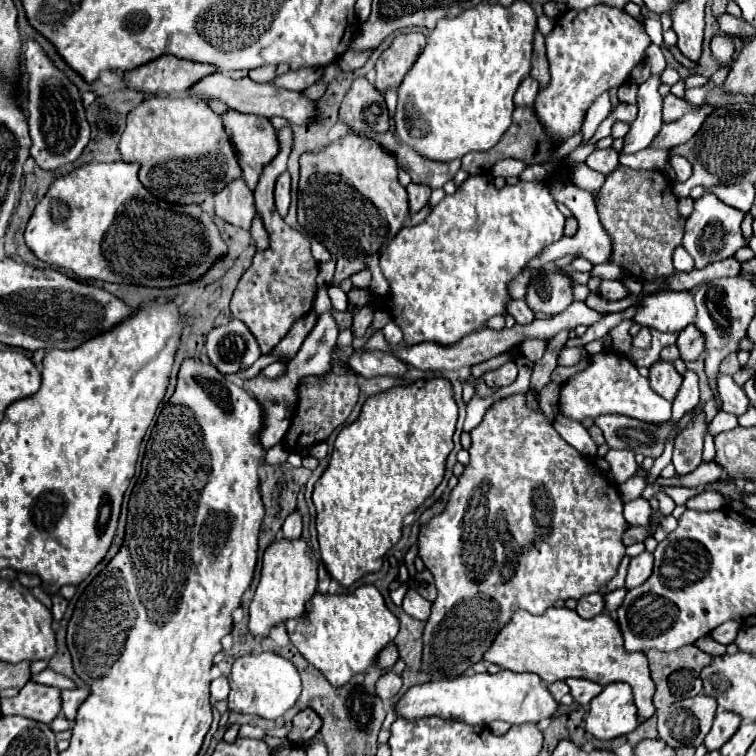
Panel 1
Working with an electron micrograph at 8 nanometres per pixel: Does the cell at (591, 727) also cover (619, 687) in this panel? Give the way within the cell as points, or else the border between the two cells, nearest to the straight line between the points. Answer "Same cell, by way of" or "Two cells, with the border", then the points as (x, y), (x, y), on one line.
Same cell, by way of (595, 724), (606, 704)

